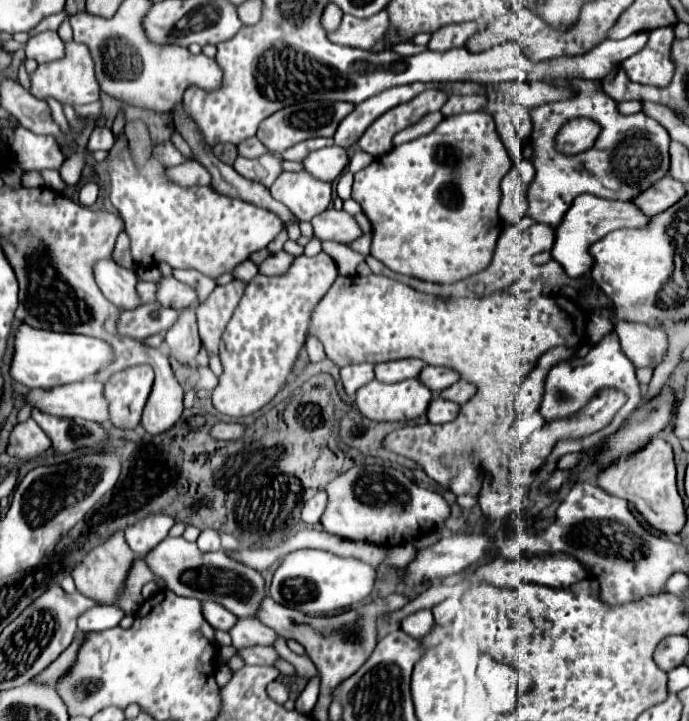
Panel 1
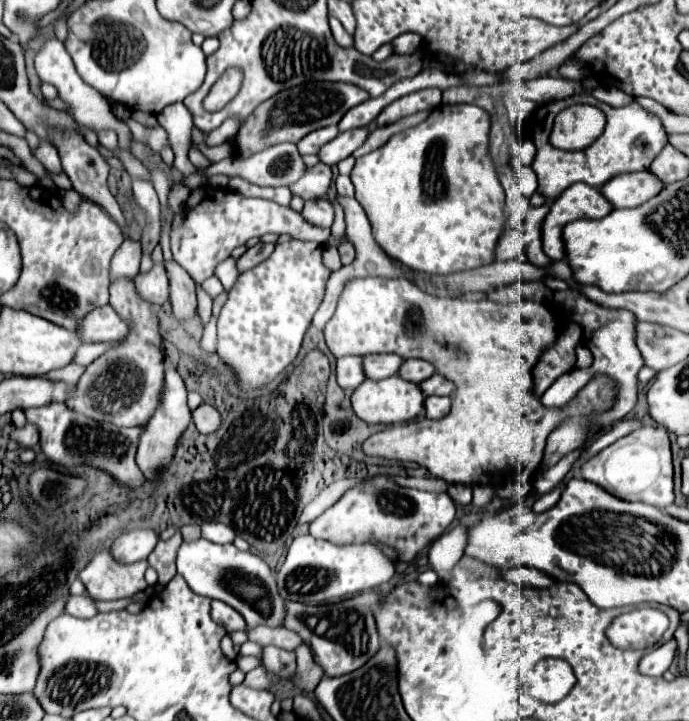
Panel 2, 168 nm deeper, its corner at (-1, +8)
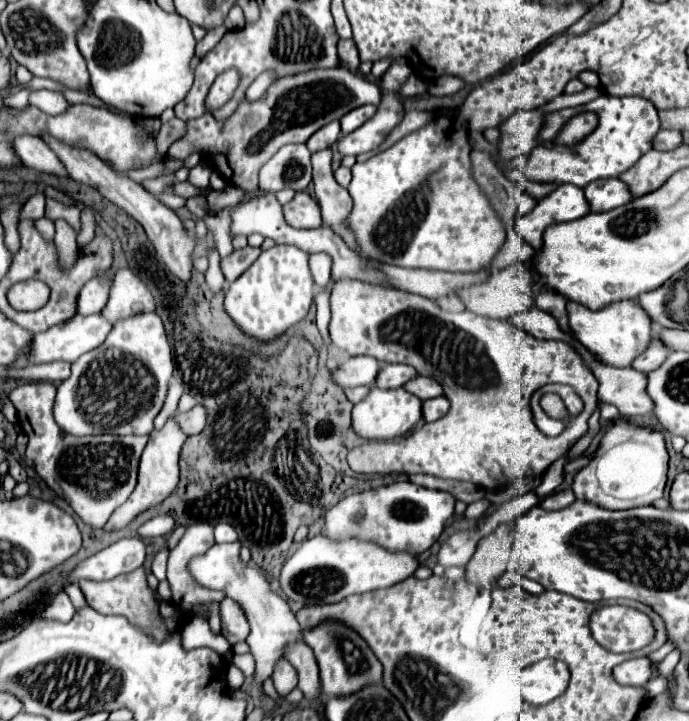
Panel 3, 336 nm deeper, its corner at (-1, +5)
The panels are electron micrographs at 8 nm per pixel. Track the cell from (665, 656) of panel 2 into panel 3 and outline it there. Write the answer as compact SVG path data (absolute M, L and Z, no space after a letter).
M632 658L612 668L612 678L624 686L644 686L652 676L652 666L646 658Z

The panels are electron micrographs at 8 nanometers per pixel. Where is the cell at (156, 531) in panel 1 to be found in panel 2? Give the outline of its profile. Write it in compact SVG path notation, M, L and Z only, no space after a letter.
M134 529L120 535L112 549L112 555L120 563L134 563L146 559L158 543L158 533L154 529Z

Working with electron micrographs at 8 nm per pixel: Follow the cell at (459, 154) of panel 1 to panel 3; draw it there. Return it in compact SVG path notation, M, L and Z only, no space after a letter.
M436 116L436 120L432 124L402 138L392 148L372 156L370 160L366 160L362 164L356 162L352 166L352 182L348 186L348 192L354 202L352 214L348 216L348 228L358 244L360 252L364 252L364 256L368 256L368 258L372 256L372 260L376 260L376 262L394 264L394 266L402 266L402 268L428 268L428 270L444 270L444 272L478 272L490 264L490 260L496 256L496 252L504 244L504 226L500 224L500 220L496 220L496 214L492 212L492 208L488 208L488 200L484 200L484 196L480 196L480 188L476 188L476 182L470 176L468 132L466 132L464 124L460 124L452 116Z

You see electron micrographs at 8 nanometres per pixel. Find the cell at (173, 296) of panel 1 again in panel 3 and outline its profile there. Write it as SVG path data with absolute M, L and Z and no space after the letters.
M122 268L114 276L108 302L100 314L110 324L114 324L118 320L154 310L156 310L156 300L152 300L152 294L148 292L148 288L144 288L144 282L138 276L132 276L128 268Z

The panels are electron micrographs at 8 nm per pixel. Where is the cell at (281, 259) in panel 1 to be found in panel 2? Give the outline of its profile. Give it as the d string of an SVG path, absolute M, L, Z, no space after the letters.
M258 243L254 247L250 247L240 259L238 259L238 271L248 271L256 265L260 265L262 261L266 261L274 251L274 245L272 243Z

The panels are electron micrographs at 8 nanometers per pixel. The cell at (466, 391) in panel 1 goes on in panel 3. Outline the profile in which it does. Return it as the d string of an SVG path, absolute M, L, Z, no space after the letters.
M414 376L412 380L408 380L408 384L402 386L406 392L418 396L420 400L428 400L428 398L436 398L442 396L442 386L434 380L434 378L426 378L426 376Z

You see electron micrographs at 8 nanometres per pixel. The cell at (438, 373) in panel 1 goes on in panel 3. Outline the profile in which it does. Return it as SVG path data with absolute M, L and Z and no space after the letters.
M382 364L376 380L374 380L374 386L378 388L384 388L384 390L390 390L390 388L402 388L408 380L412 380L416 376L414 368L406 366L406 364Z

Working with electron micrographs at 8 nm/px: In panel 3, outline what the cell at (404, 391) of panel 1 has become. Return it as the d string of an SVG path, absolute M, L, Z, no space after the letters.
M372 386L370 394L362 402L354 404L352 428L364 440L392 440L410 432L420 418L422 418L422 400L404 392L404 388L382 390L382 388Z

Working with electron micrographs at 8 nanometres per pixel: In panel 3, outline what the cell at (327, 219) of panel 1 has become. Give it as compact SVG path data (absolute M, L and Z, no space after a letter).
M296 192L294 198L282 206L282 212L292 228L318 228L318 226L322 226L320 206L306 192Z

